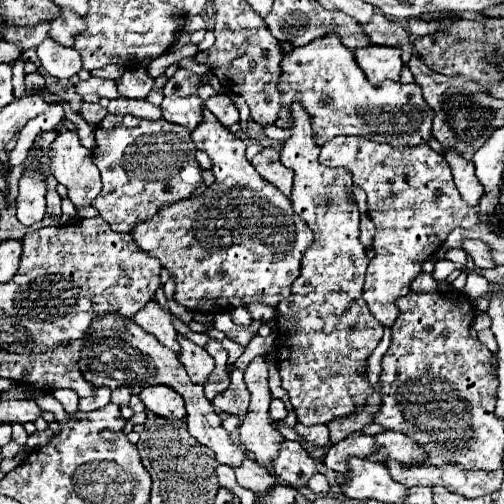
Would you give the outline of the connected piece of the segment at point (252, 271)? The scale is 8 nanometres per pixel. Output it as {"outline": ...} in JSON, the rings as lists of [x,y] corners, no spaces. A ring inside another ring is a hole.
{"outline":[[[202,107],[200,125],[192,131],[192,141],[198,149],[208,153],[216,177],[214,185],[202,195],[174,205],[164,205],[152,219],[140,221],[130,231],[134,243],[144,253],[156,257],[170,273],[170,277],[176,281],[174,301],[192,313],[216,315],[228,311],[230,307],[244,307],[252,301],[278,305],[282,299],[288,299],[290,287],[300,275],[300,259],[308,249],[308,243],[312,243],[312,231],[308,231],[308,225],[300,219],[300,215],[294,213],[292,201],[256,175],[250,161],[244,157],[248,141],[238,139],[234,133],[222,127],[206,107]]]}

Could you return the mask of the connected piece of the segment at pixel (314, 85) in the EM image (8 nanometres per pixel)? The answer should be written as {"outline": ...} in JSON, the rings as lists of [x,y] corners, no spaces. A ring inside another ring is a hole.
{"outline":[[[328,33],[316,41],[310,41],[304,47],[294,47],[288,55],[282,57],[280,61],[280,113],[276,119],[276,127],[290,129],[292,127],[292,103],[298,101],[302,103],[304,111],[312,117],[312,129],[314,129],[314,139],[316,145],[324,145],[328,139],[338,137],[338,135],[354,135],[354,137],[366,137],[376,143],[388,143],[392,147],[406,147],[406,145],[420,145],[426,143],[432,137],[432,117],[434,111],[428,107],[428,103],[422,97],[420,85],[416,83],[394,83],[394,81],[384,81],[378,85],[372,85],[362,69],[358,69],[354,61],[354,53],[346,49],[340,43],[340,37],[336,33]]]}

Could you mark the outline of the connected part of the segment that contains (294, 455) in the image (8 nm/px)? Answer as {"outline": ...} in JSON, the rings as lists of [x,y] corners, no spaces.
{"outline":[[[282,441],[278,449],[278,457],[274,461],[276,475],[290,483],[292,487],[304,487],[308,479],[318,473],[314,459],[308,451],[296,441]]]}

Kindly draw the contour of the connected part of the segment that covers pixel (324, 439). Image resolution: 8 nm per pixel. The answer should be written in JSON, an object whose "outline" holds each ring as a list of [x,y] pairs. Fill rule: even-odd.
{"outline":[[[296,423],[296,433],[304,439],[304,441],[308,441],[308,443],[312,443],[314,447],[322,447],[322,445],[326,445],[328,443],[328,427],[326,425],[316,425],[316,427],[300,427],[300,423]]]}

